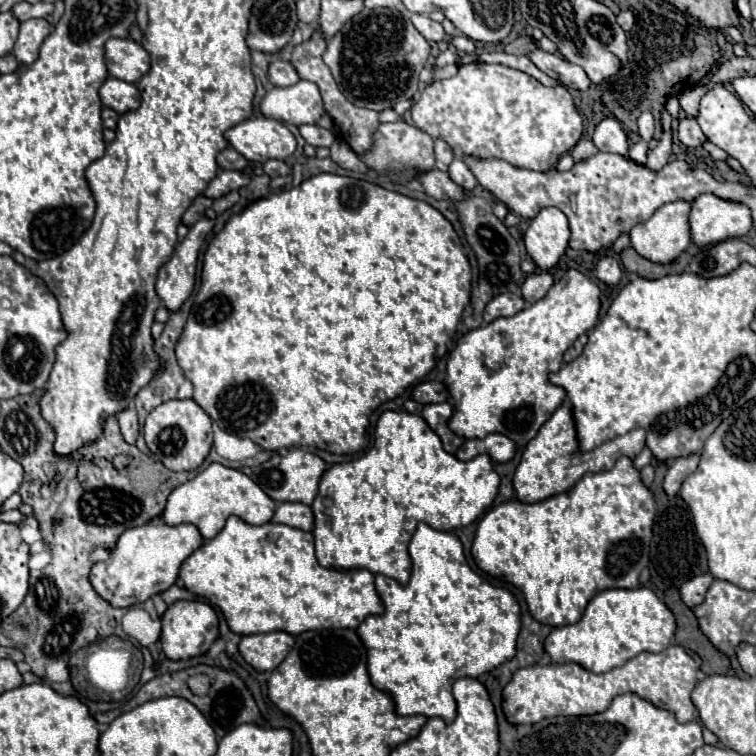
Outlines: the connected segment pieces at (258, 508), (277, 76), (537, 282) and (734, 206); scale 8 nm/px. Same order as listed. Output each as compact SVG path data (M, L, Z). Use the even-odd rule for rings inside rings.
M209 464L193 480L187 480L169 494L161 518L169 526L185 524L185 522L193 524L199 528L201 536L209 540L225 526L225 520L229 516L239 516L247 524L265 524L271 520L275 506L277 504L243 472L225 468L221 464Z
M273 60L267 74L273 86L293 86L293 82L299 82L295 68L287 60Z
M535 272L535 274L529 274L521 286L521 292L523 292L523 298L527 304L533 304L537 300L541 300L549 288L553 284L553 274L551 272Z
M701 194L689 214L689 232L693 244L711 246L729 238L741 238L751 228L751 210L743 204L721 200L713 194Z

